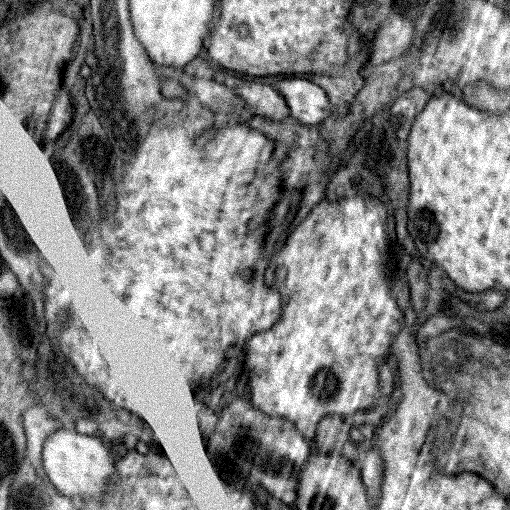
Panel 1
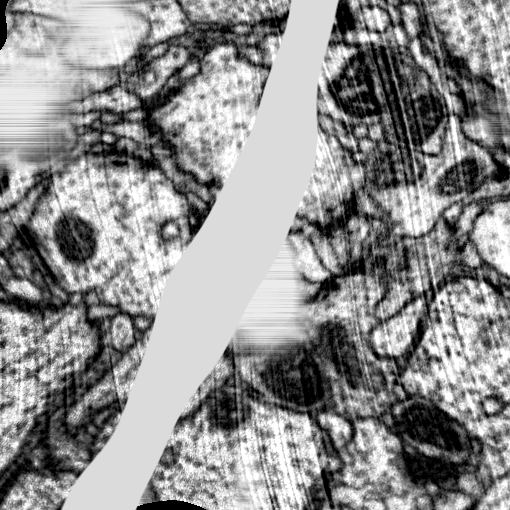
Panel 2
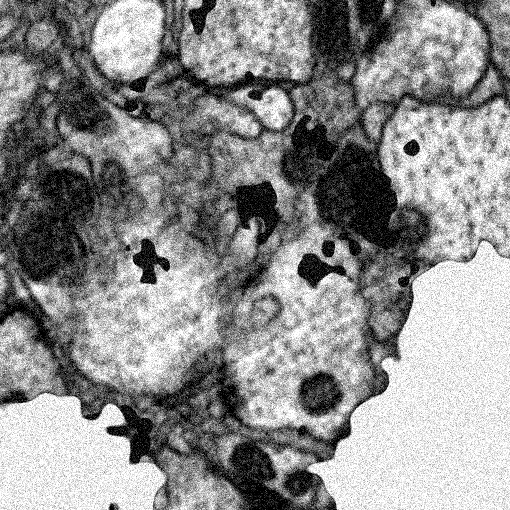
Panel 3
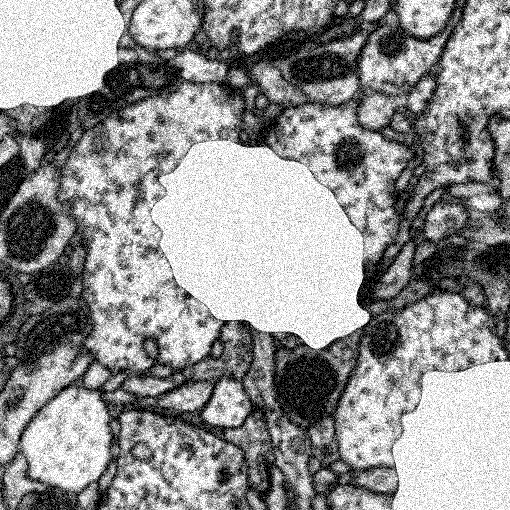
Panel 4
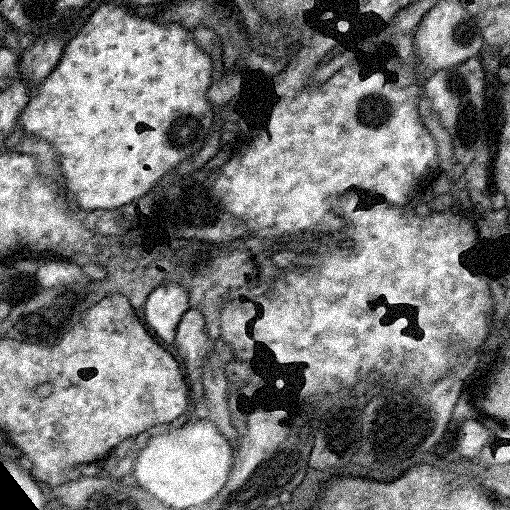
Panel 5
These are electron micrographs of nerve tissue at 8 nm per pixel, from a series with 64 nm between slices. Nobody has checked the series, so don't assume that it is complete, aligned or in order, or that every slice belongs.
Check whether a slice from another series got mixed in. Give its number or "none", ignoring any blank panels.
none

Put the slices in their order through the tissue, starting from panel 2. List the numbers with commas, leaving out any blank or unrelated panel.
2, 3, 5, 1, 4

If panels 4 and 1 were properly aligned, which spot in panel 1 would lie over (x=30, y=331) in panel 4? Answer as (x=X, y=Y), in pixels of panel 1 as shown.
(x=97, y=98)

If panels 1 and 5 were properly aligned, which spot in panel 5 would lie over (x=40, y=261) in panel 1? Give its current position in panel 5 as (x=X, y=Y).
(x=423, y=398)

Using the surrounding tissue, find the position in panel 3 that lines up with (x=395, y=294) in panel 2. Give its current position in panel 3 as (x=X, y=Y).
(x=230, y=125)

